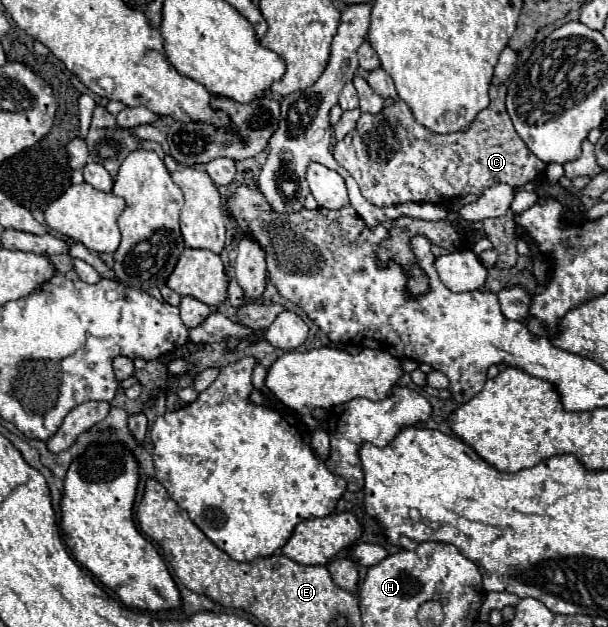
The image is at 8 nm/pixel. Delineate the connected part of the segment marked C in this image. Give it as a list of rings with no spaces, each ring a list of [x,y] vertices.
[[[491,85],[489,87],[489,107],[479,111],[475,121],[469,125],[467,131],[455,131],[447,135],[439,135],[429,131],[427,127],[419,125],[405,101],[397,101],[393,105],[387,105],[381,113],[361,113],[357,127],[337,145],[333,147],[335,161],[349,171],[349,175],[359,183],[359,189],[363,197],[377,205],[377,207],[391,207],[399,203],[439,203],[443,199],[451,199],[457,195],[479,195],[485,187],[491,187],[495,183],[507,183],[511,187],[525,185],[533,181],[543,169],[545,163],[539,161],[523,143],[523,139],[515,133],[513,123],[505,111],[505,85]]]

